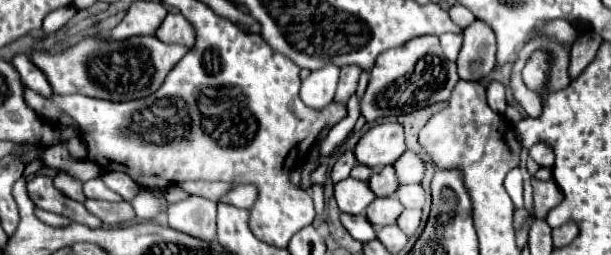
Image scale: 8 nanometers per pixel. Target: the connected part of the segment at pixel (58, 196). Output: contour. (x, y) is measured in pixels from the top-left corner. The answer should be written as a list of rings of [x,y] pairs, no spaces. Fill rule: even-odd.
[[[33,177],[27,181],[27,191],[29,191],[29,197],[31,201],[45,209],[45,211],[51,211],[51,213],[59,213],[59,215],[65,215],[69,219],[73,219],[75,223],[81,223],[81,225],[87,225],[91,229],[97,229],[101,227],[101,221],[91,215],[83,203],[77,203],[69,197],[65,197],[61,191],[57,191],[53,187],[53,181],[49,177]]]

